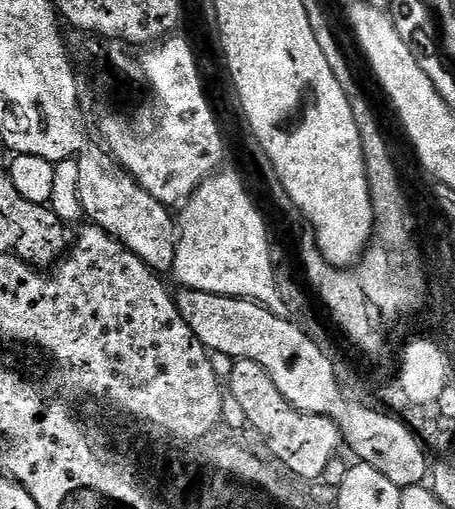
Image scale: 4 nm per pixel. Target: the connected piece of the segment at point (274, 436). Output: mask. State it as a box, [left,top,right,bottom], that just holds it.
[228,360,340,481]

